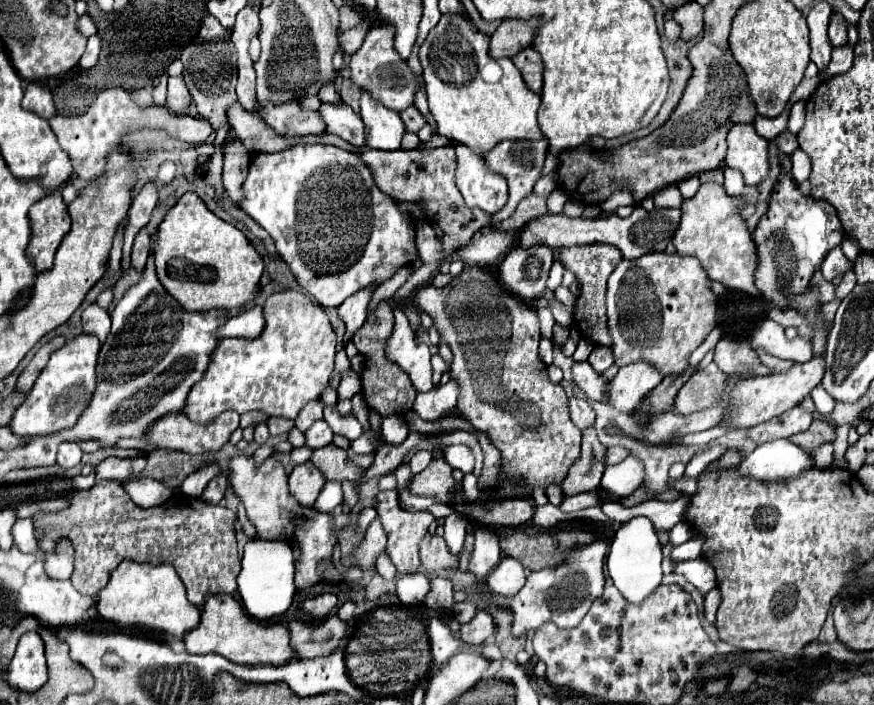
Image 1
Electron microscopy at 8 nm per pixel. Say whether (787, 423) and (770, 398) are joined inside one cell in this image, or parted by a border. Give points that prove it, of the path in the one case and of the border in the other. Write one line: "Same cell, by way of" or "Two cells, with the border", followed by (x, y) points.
Two cells, with the border (749, 429), (792, 411), (795, 407), (799, 407)

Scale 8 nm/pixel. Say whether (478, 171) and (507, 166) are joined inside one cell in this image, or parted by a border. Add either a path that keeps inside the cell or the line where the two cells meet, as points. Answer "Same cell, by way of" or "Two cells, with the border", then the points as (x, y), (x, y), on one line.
Two cells, with the border (483, 154), (483, 159), (490, 167), (490, 170), (504, 176), (509, 188), (509, 198), (506, 205), (499, 212), (491, 215)

